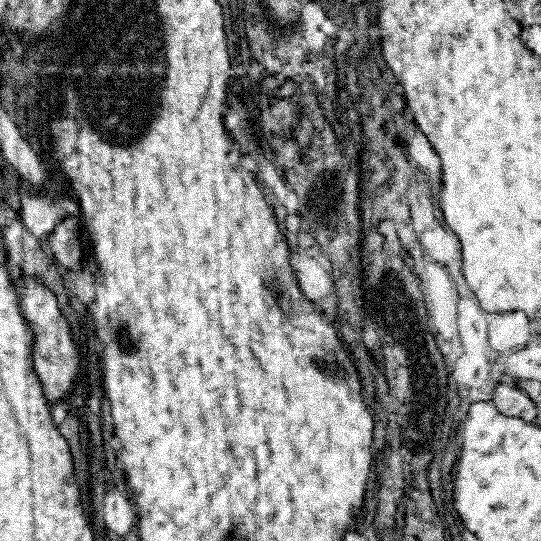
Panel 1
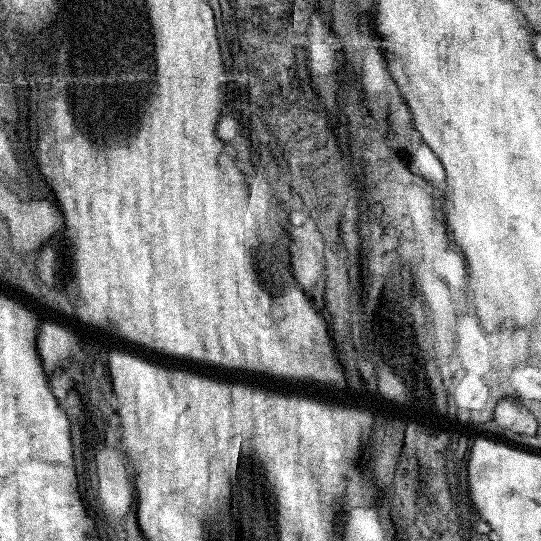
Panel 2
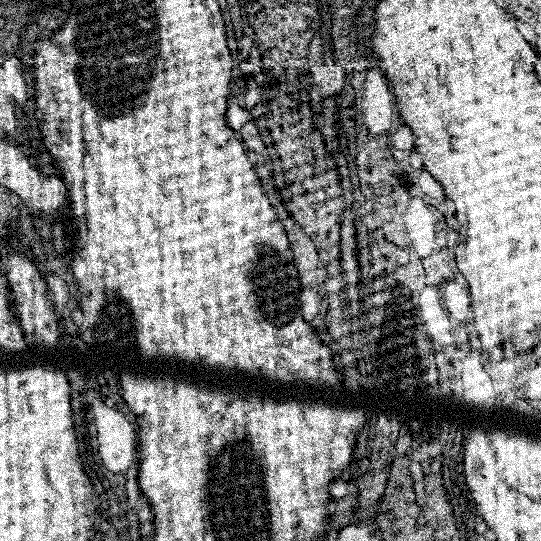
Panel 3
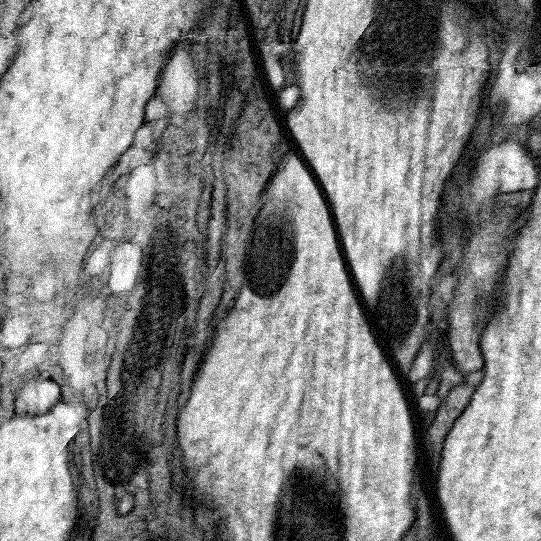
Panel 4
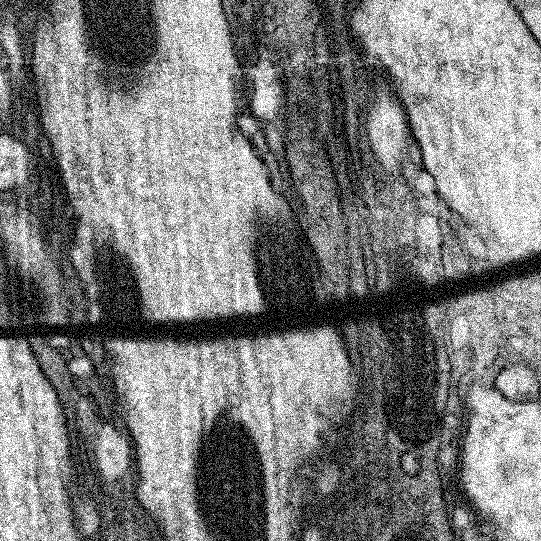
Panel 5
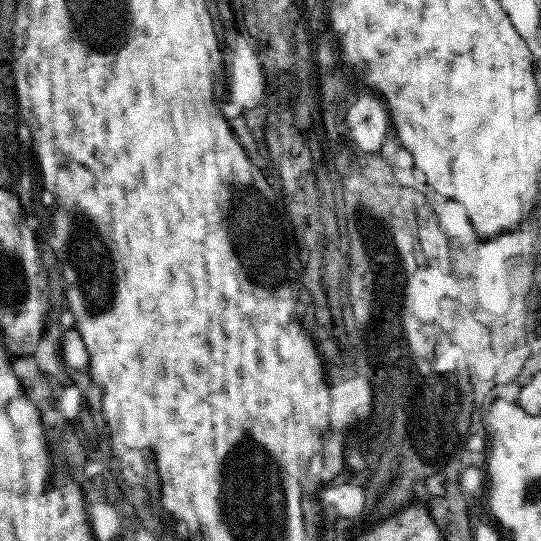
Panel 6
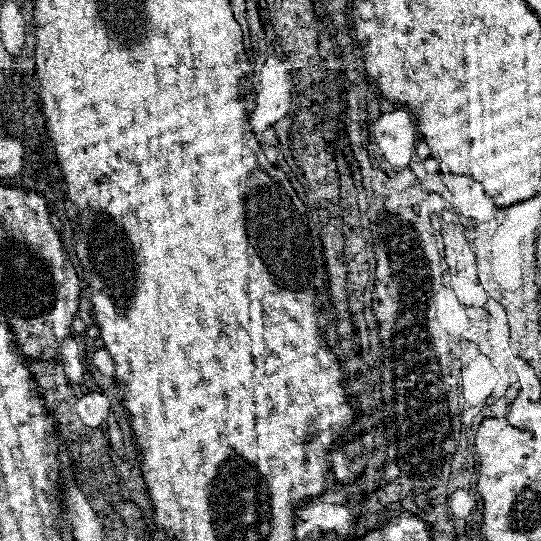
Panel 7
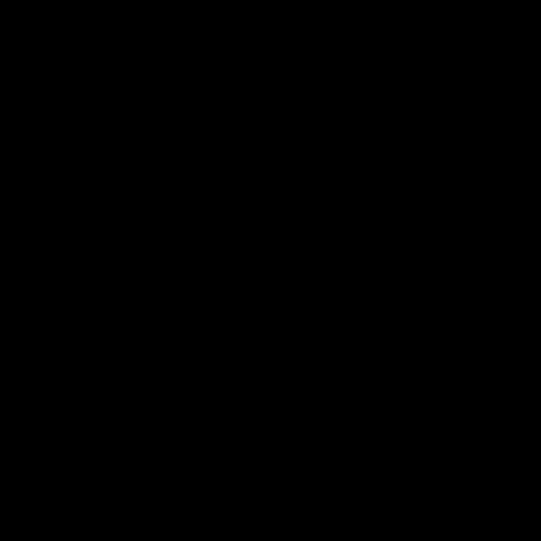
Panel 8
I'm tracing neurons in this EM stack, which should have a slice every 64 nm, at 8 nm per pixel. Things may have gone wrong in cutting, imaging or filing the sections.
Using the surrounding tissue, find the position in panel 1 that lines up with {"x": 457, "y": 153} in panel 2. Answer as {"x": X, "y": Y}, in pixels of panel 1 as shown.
{"x": 453, "y": 143}

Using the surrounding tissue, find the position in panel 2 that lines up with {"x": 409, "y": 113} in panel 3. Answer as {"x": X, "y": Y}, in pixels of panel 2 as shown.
{"x": 409, "y": 91}

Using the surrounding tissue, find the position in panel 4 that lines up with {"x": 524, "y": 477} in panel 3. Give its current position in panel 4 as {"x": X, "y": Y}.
{"x": 16, "y": 523}

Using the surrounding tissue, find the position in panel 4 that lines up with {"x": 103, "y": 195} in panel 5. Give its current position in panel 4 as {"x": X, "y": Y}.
{"x": 410, "y": 196}

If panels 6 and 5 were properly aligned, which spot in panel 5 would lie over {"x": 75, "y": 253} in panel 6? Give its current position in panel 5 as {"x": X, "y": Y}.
{"x": 97, "y": 268}

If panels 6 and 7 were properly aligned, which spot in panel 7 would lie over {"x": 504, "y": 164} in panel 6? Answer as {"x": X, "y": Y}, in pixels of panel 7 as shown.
{"x": 516, "y": 143}

